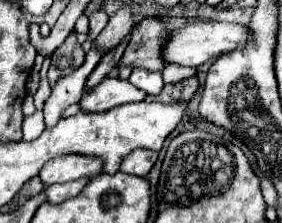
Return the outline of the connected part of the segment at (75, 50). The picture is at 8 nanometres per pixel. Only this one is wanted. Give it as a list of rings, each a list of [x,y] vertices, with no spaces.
[[[71,33],[67,37],[67,41],[53,51],[51,67],[49,67],[49,75],[47,75],[49,83],[55,85],[61,77],[65,77],[65,75],[73,73],[75,69],[79,69],[83,65],[83,61],[85,61],[85,53],[83,53],[81,45],[77,43],[75,33]]]

